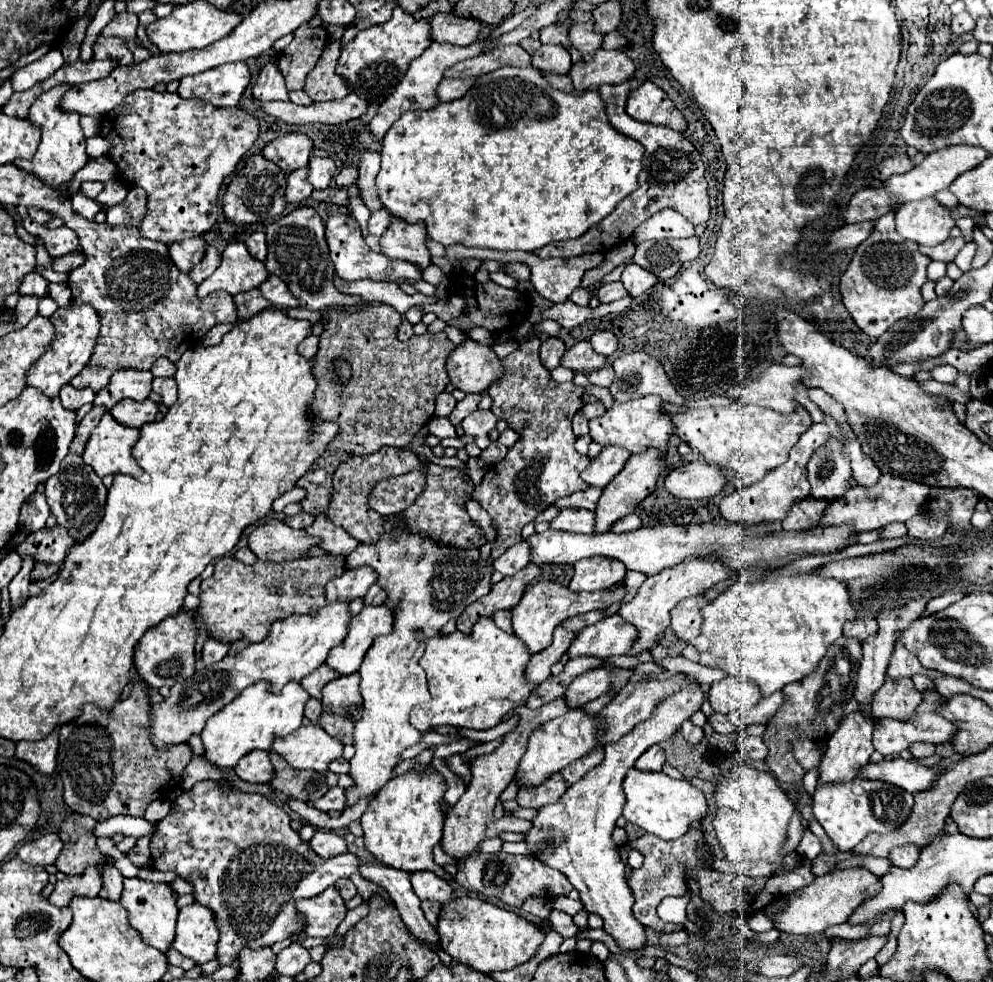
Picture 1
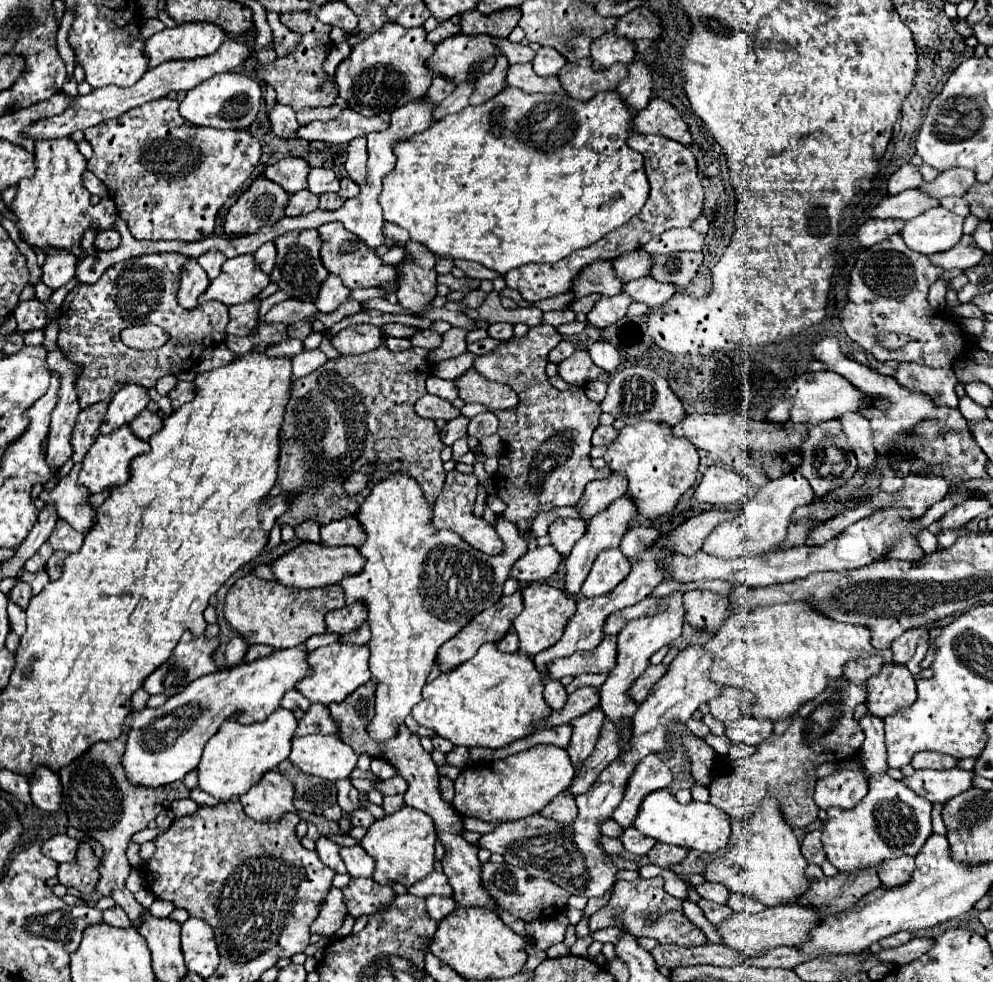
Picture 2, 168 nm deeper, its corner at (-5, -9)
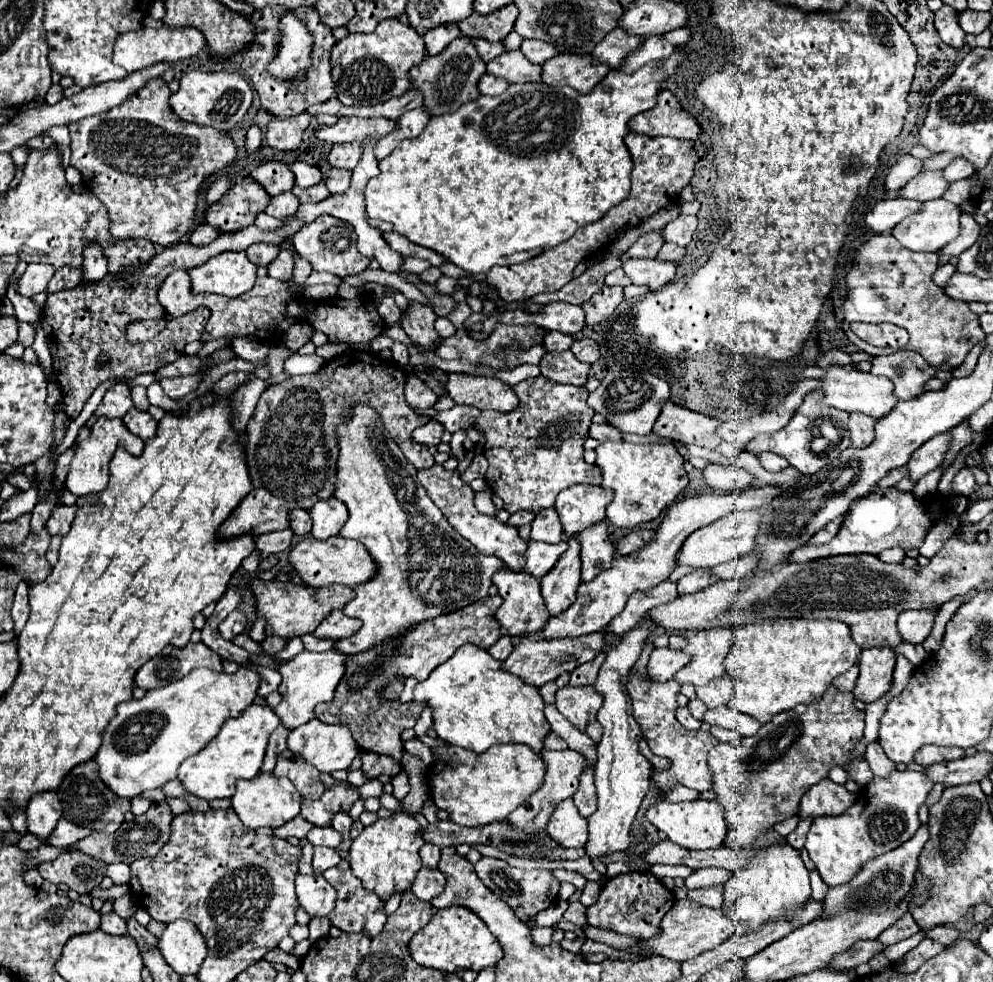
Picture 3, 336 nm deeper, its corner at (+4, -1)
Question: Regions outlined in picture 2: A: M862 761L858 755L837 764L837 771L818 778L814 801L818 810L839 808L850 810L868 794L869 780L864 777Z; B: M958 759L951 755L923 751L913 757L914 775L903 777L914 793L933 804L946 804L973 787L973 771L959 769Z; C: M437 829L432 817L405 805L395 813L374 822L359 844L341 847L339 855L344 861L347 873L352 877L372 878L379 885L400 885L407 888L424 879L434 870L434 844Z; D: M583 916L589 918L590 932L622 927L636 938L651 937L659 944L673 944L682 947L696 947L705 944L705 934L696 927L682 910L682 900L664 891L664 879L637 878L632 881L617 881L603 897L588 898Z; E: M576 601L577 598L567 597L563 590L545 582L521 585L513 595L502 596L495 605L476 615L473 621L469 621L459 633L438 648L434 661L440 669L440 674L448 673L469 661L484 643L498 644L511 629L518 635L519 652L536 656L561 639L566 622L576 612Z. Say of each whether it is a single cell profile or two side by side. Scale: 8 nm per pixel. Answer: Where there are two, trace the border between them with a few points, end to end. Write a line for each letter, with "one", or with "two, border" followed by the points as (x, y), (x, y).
A: one
B: two, border (956, 767), (936, 769), (916, 770)
C: two, border (358, 844), (373, 861), (372, 877)
D: two, border (613, 887), (611, 897), (588, 917)
E: two, border (519, 589), (522, 607), (511, 621), (512, 628)

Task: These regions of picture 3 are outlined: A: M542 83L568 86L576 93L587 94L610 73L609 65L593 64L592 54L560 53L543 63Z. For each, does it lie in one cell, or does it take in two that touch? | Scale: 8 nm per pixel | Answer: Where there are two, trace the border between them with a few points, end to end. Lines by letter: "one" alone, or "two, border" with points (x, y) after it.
A: one

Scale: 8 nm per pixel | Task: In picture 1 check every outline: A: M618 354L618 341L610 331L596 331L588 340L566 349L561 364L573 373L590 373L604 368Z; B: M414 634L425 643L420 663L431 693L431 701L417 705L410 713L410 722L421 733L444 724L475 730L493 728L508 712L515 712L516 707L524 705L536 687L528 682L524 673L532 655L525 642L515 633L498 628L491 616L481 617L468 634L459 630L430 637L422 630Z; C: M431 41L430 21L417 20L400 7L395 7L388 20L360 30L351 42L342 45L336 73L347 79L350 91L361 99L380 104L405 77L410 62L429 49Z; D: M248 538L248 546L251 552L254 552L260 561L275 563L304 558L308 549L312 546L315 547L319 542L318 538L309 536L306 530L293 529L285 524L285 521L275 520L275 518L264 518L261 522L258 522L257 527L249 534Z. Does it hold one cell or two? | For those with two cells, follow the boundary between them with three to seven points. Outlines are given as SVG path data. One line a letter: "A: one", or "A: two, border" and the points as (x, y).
A: two, border (588, 340), (597, 352), (609, 359)
B: one
C: one
D: one

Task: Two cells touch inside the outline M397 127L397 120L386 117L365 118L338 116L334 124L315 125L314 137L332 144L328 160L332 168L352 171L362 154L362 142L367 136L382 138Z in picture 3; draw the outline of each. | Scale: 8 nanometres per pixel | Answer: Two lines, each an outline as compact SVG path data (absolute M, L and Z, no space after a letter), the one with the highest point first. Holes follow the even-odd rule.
M338 116L334 124L315 125L314 137L330 144L363 142L367 136L382 138L397 127L397 120L386 117L365 118L359 116Z
M352 141L332 144L328 160L332 168L352 171L362 154L362 142Z

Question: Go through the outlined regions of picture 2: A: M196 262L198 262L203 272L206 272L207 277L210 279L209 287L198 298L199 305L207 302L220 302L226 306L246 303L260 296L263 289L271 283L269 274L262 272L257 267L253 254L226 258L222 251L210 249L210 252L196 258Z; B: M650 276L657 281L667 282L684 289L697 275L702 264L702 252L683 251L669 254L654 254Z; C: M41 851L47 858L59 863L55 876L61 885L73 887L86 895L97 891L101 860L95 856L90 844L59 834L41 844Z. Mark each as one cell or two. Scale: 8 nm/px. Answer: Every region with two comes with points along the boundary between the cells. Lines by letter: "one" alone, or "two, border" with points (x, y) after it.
A: two, border (227, 258), (221, 265), (219, 273), (210, 280)
B: one
C: two, border (81, 841), (78, 844), (74, 858), (59, 864)

